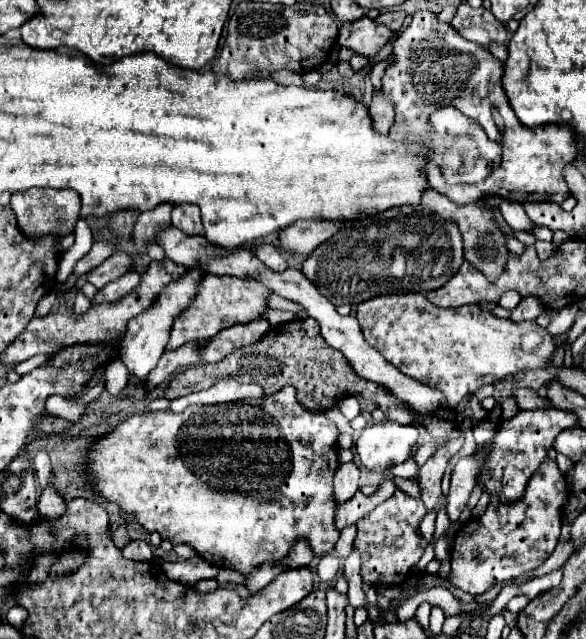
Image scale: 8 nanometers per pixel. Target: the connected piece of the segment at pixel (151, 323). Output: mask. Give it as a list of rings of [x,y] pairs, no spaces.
[[[191,268],[181,280],[171,282],[169,288],[163,290],[159,300],[145,314],[141,314],[141,316],[137,316],[129,322],[129,330],[127,330],[127,334],[121,342],[119,358],[123,360],[123,364],[127,366],[127,370],[133,378],[143,380],[157,366],[161,354],[165,352],[165,344],[169,340],[169,330],[171,330],[171,324],[173,324],[173,318],[175,318],[175,314],[181,312],[181,308],[189,306],[189,302],[195,298],[197,282],[199,282],[201,274],[203,274],[201,268]]]

